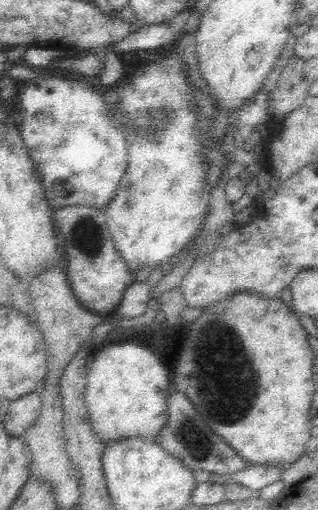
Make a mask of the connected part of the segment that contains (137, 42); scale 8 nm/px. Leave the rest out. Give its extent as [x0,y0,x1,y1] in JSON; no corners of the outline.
[111,24,181,53]

